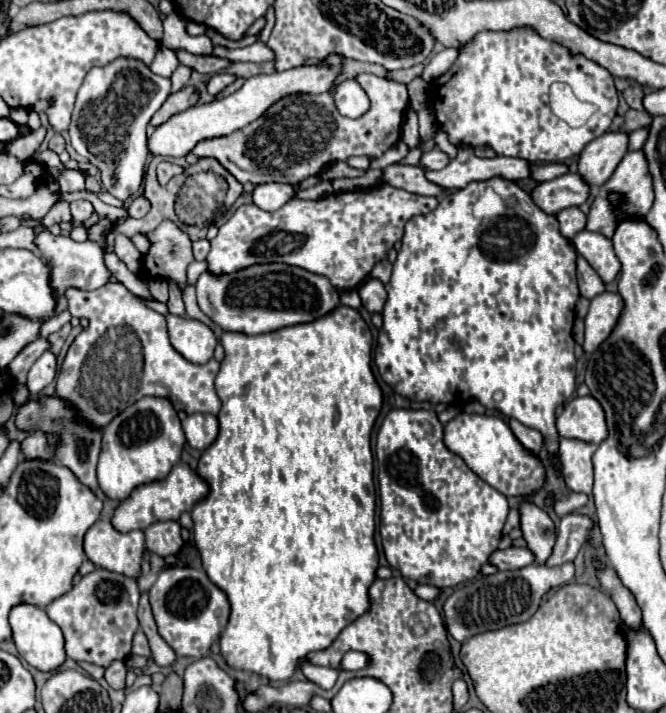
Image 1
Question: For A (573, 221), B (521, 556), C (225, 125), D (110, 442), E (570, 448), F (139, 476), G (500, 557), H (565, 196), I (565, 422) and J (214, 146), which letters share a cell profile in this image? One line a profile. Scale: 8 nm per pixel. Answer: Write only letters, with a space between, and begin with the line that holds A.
A
B G
C
D F
E
H
I
J

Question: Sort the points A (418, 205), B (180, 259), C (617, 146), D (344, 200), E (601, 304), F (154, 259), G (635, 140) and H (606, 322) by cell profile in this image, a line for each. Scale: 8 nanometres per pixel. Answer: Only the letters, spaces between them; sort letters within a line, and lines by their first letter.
A D
B F
C
E H
G

